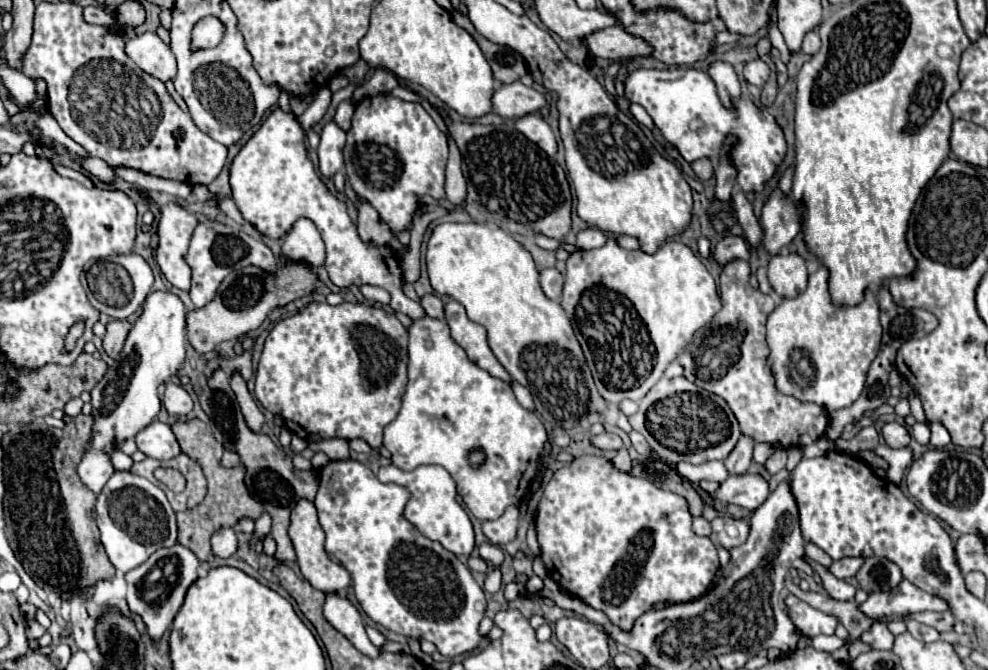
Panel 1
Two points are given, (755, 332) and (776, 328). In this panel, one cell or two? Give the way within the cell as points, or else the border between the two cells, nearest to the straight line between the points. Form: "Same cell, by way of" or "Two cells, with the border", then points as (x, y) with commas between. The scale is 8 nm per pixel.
Two cells, with the border (778, 302), (766, 323), (766, 341), (768, 346), (766, 363), (774, 376), (775, 388), (781, 394), (792, 396), (799, 400), (799, 402), (805, 403)

